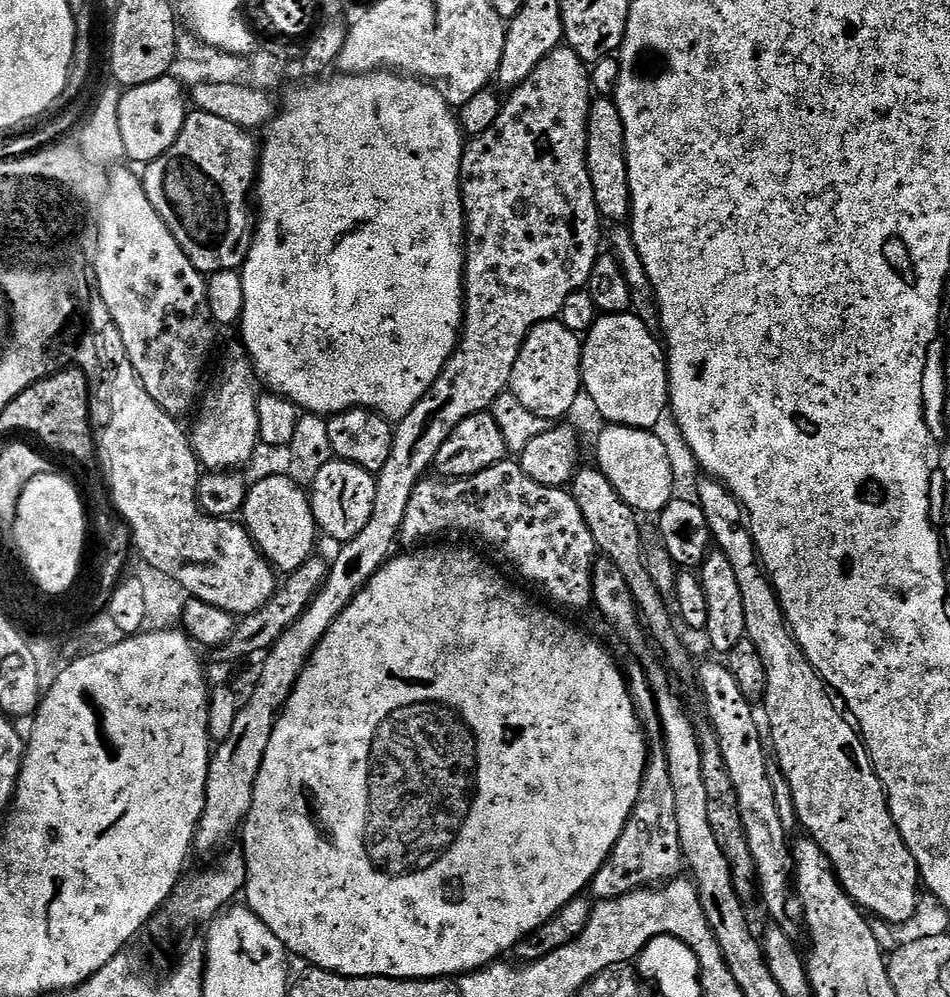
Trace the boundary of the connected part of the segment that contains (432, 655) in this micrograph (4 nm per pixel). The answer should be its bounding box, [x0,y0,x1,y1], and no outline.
[242,546,650,980]

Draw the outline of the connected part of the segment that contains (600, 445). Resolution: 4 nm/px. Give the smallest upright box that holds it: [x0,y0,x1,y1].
[596,424,672,514]

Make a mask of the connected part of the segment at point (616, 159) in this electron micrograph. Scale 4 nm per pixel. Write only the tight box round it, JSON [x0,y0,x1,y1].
[584,99,630,221]

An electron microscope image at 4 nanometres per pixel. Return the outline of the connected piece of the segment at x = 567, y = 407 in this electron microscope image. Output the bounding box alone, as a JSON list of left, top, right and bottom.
[510,319,582,420]

